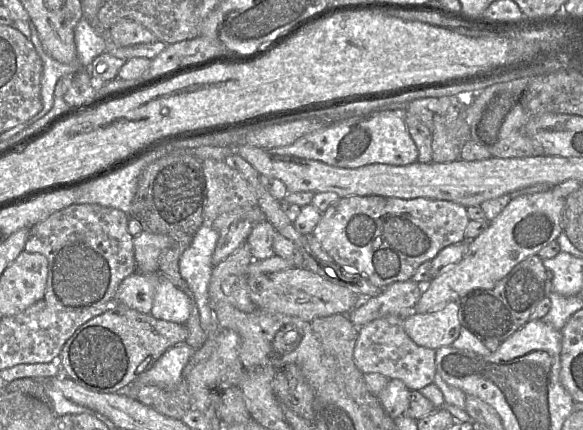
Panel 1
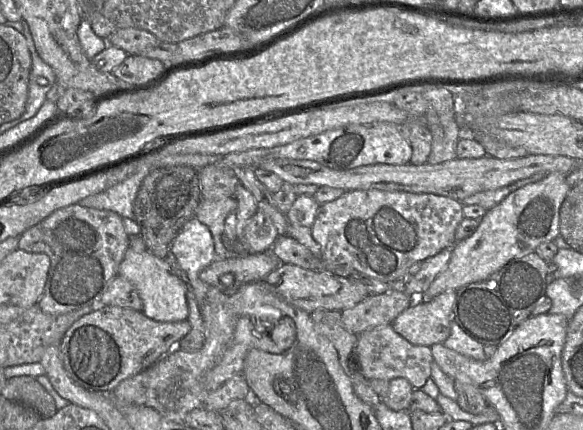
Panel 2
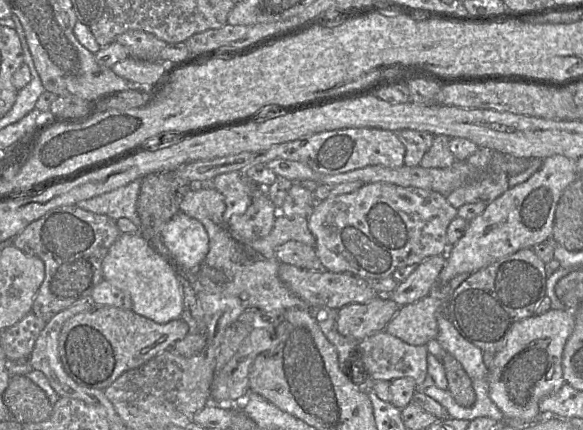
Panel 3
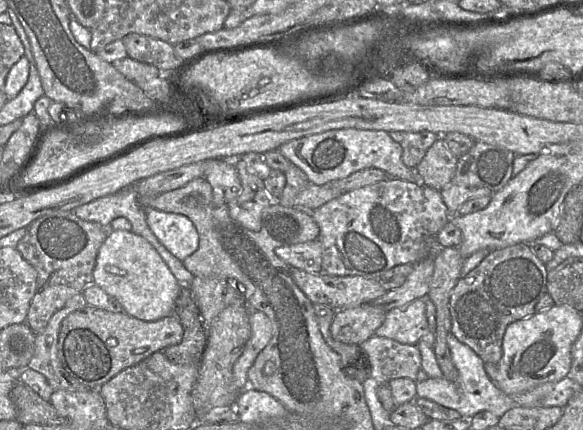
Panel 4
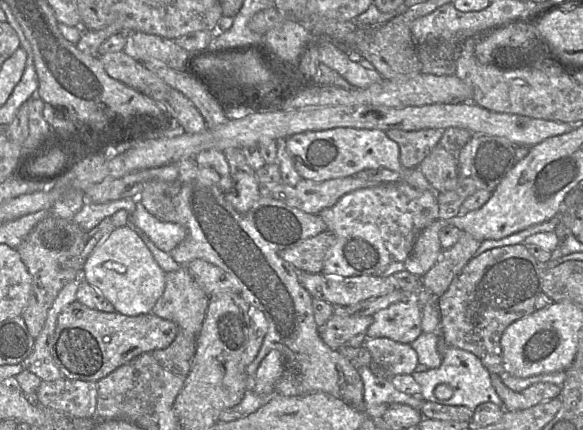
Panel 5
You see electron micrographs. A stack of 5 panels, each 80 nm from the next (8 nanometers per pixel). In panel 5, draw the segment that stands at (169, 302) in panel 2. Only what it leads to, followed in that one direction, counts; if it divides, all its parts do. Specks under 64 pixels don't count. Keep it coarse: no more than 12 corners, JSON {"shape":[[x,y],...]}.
{"shape":[[131,225],[88,255],[82,281],[121,314],[151,313],[166,272]]}

